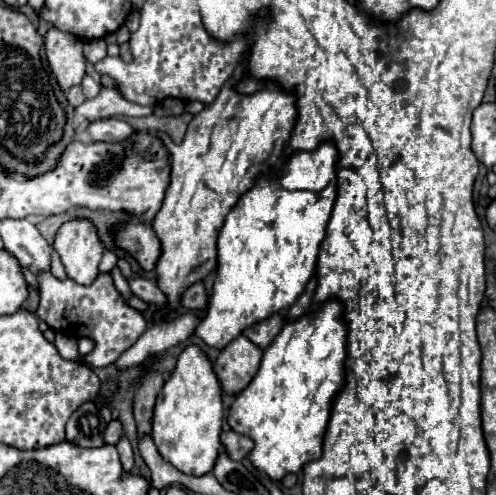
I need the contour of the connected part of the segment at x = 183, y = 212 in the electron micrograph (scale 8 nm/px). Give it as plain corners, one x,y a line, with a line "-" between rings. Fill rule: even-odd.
242,60
216,100
192,118
182,144
173,144
164,132
155,133
172,156
172,174
162,208
152,220
162,248
156,262
156,284
166,292
166,304
154,312
154,322
162,322
168,312
176,312
182,292
216,270
216,238
226,220
226,212
230,212
230,208
238,204
238,196
254,184
254,176
262,176
262,172
270,172
270,168
280,164
286,142
290,140
296,118
294,96
284,94
272,82
256,94
238,94
232,86
242,76
244,68
246,62

